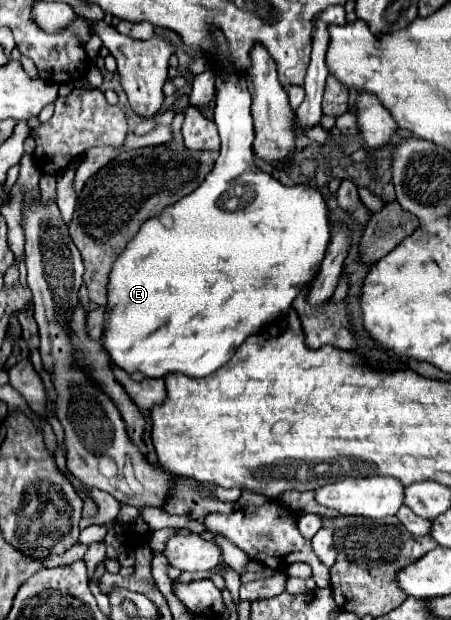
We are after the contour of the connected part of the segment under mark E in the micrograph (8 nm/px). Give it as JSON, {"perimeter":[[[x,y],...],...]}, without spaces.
{"perimeter":[[[229,69],[227,73],[219,73],[217,75],[215,89],[217,89],[215,125],[217,125],[219,135],[221,135],[221,151],[219,151],[219,159],[217,159],[213,171],[205,177],[205,181],[201,183],[199,189],[195,189],[191,195],[183,197],[179,203],[167,207],[167,213],[173,219],[171,227],[163,227],[159,217],[149,219],[147,223],[143,223],[143,227],[139,229],[139,235],[135,235],[135,239],[131,239],[131,243],[127,243],[125,251],[119,253],[119,259],[115,259],[111,275],[109,275],[105,321],[103,321],[103,347],[105,347],[107,355],[109,355],[109,363],[113,363],[115,367],[127,371],[129,375],[131,373],[143,373],[149,379],[163,379],[169,373],[183,373],[187,377],[205,377],[205,375],[215,373],[219,367],[223,367],[223,363],[229,363],[231,355],[235,355],[237,347],[249,335],[255,335],[263,325],[287,315],[293,299],[299,295],[303,285],[307,285],[317,275],[319,265],[321,265],[321,261],[325,257],[325,251],[327,251],[327,241],[331,239],[331,233],[329,233],[329,211],[327,211],[325,199],[319,193],[319,189],[309,187],[309,185],[285,187],[277,179],[273,179],[271,175],[267,175],[261,169],[257,169],[255,163],[251,161],[253,117],[251,117],[251,111],[249,111],[251,95],[249,95],[245,77],[241,77],[241,75],[237,75],[237,73],[233,73]]]}

